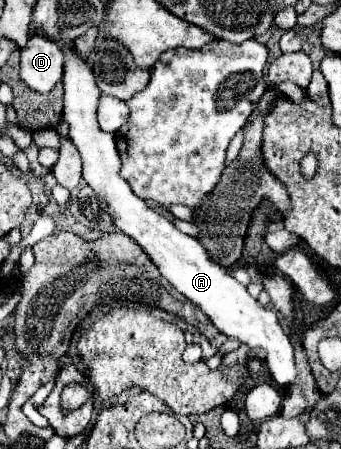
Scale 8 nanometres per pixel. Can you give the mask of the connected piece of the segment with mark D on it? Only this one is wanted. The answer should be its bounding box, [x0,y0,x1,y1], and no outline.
[19,36,63,92]

